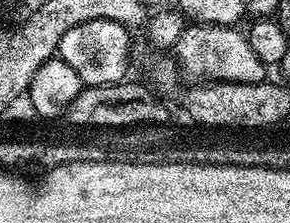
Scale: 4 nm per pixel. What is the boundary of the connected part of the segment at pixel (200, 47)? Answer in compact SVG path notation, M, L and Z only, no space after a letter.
M197 24L188 26L174 47L177 61L200 82L221 84L259 84L265 79L266 66L250 50L250 42L239 27L226 24Z

